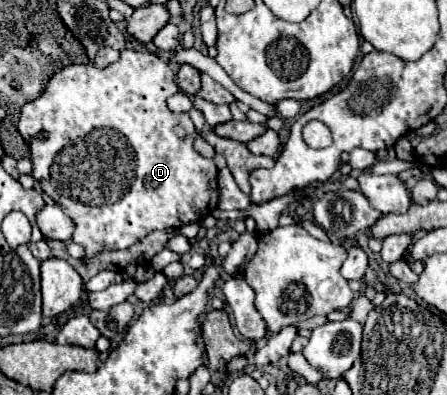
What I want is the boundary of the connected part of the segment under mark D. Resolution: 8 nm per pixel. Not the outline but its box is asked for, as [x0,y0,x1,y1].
[18,49,218,259]

